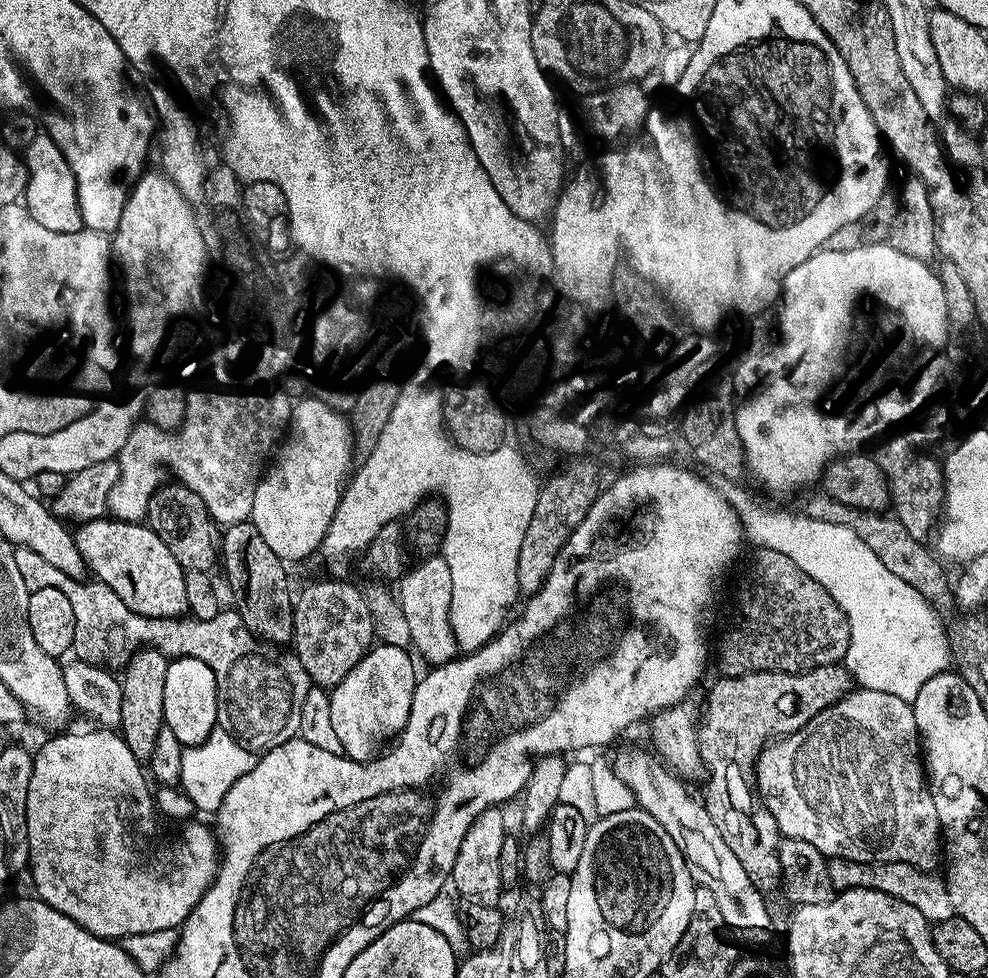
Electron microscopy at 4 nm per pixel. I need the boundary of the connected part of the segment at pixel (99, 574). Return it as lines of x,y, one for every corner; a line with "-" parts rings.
101,518
85,520
77,528
76,545
89,573
114,590
130,611
152,619
174,619
188,612
185,570
147,523

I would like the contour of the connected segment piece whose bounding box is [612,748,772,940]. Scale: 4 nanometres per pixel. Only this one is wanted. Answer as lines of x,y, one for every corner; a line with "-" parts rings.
638,748
629,753
622,752
612,760
615,772
627,785
636,798
637,807
650,814
656,822
674,839
683,858
688,863
693,881
701,888
710,890
722,910
725,925
733,933
741,932
748,940
764,940
772,916
768,913
765,893
755,888
754,883
742,869
742,862
731,853
722,834
714,826
710,814
703,803
687,792
686,785
675,773
662,763
651,751

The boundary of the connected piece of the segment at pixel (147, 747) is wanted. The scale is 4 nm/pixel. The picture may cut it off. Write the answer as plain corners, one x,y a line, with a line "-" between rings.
139,647
129,655
130,660
122,673
122,718
119,731
136,760
151,759
154,743
164,727
164,687
169,659
152,647

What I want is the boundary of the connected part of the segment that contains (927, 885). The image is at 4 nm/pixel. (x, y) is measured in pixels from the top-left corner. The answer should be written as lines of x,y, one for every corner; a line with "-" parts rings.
829,859
828,873
832,879
832,887
836,890
846,888
873,888
879,892
890,894
894,898
902,898
902,902
910,902
910,906
918,906
922,914
930,922
948,920
954,914
947,883
934,876
931,871
924,871
907,864
905,868
892,868
889,864
859,864
856,861

